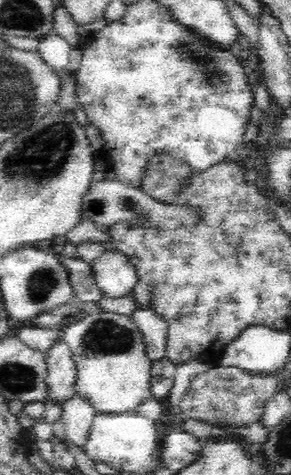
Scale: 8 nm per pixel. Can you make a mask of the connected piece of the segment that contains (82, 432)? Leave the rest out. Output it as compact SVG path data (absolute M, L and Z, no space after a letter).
M73 395L68 401L60 420L64 424L67 442L86 452L97 412L79 396Z

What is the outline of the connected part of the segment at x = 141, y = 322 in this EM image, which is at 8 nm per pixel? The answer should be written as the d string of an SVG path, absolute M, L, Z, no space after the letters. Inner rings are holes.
M139 308L132 318L146 341L146 355L153 361L166 357L166 342L168 342L168 321L152 308Z

